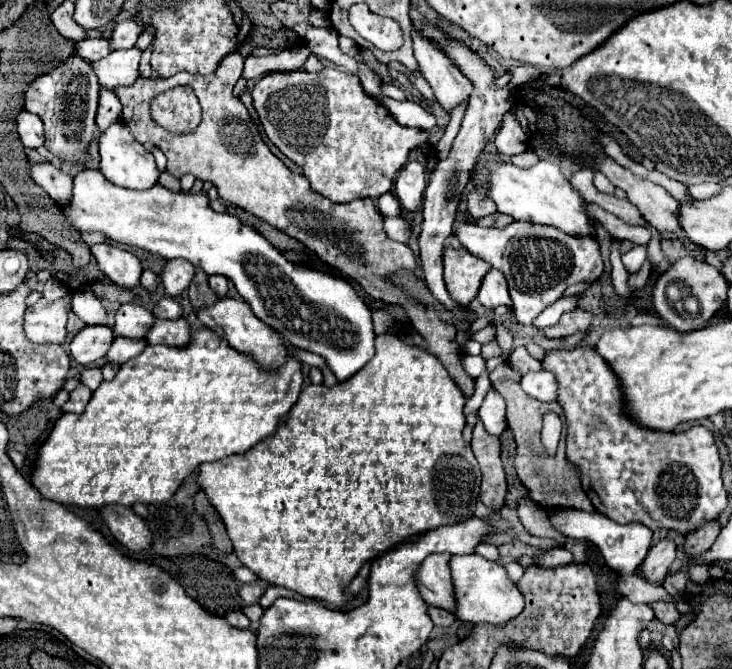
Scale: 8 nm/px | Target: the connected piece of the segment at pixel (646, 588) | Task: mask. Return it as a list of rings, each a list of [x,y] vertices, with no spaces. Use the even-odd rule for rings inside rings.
[[[629,574],[629,576],[621,576],[619,578],[619,594],[629,598],[631,602],[655,602],[655,600],[669,600],[675,604],[675,598],[669,596],[665,592],[663,586],[651,584],[647,580],[643,580],[637,574]]]

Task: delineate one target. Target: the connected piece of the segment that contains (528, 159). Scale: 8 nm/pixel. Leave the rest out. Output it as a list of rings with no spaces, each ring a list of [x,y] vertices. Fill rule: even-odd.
[[[527,150],[527,152],[523,152],[523,154],[517,154],[517,156],[511,156],[511,162],[513,164],[517,164],[517,166],[525,166],[525,168],[529,168],[529,166],[533,166],[533,164],[537,164],[539,162],[539,158],[537,158],[537,154],[533,152],[533,150]]]

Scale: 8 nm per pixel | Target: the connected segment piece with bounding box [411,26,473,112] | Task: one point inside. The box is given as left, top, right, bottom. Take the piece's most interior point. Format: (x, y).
(450, 86)

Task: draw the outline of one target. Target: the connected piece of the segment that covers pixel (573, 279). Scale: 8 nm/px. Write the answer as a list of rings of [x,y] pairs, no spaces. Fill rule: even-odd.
[[[473,220],[459,222],[455,238],[477,258],[501,270],[509,284],[509,294],[519,324],[531,324],[549,304],[559,300],[567,286],[593,282],[603,272],[599,242],[595,236],[571,236],[563,230],[541,230],[533,222],[511,222],[505,228],[483,228]]]

